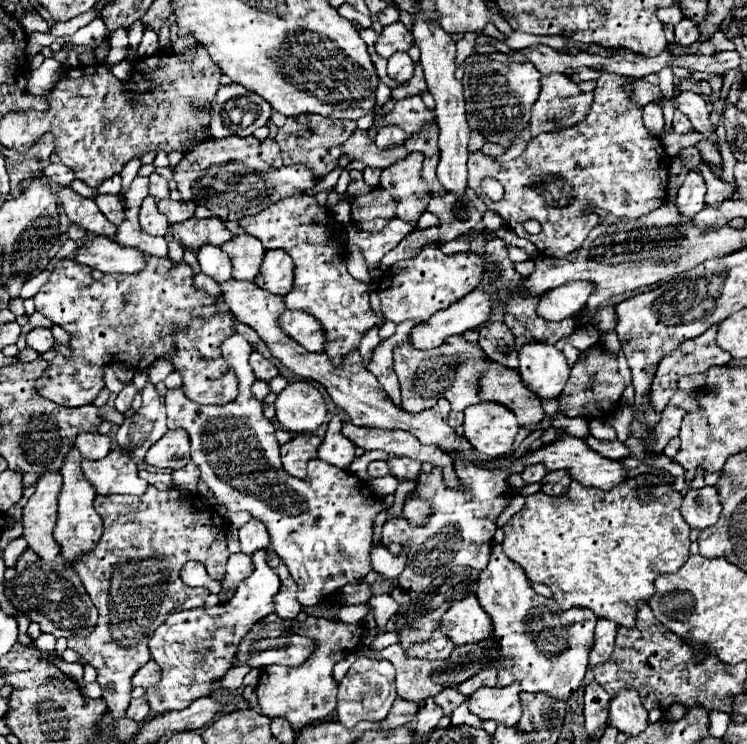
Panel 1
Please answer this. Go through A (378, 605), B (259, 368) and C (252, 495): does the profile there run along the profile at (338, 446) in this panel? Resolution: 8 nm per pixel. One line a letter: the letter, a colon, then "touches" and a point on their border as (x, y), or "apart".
A: apart
B: apart
C: touches (331, 464)

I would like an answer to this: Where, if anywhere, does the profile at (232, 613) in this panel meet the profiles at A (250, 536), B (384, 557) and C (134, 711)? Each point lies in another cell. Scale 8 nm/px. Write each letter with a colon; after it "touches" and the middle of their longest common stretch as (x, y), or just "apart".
A: touches (258, 550)
B: apart
C: touches (149, 704)

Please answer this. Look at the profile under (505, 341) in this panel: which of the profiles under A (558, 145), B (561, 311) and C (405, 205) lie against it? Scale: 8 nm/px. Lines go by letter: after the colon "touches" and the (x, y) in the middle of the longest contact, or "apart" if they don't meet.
A: apart
B: apart
C: apart

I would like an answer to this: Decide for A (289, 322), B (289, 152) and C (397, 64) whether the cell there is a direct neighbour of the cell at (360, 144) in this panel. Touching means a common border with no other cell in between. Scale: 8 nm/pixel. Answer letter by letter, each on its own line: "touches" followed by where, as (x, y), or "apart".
A: apart
B: touches (346, 140)
C: apart

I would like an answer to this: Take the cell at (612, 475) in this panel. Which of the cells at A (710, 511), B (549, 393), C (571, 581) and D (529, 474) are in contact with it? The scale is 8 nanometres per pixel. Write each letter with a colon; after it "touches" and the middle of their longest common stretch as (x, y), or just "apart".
A: apart
B: apart
C: touches (598, 488)
D: touches (538, 463)

